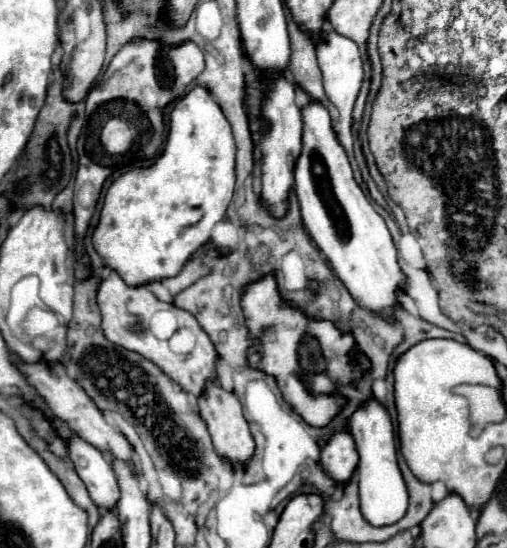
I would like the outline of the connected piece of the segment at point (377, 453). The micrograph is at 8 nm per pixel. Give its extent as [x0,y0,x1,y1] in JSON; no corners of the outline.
[350,397,408,527]

